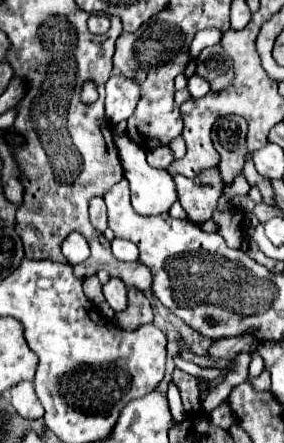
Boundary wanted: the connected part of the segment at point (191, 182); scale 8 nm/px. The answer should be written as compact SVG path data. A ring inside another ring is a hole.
M209 168L195 178L185 178L177 174L175 184L179 192L179 202L185 208L189 220L193 220L195 224L207 222L217 208L219 196L223 194L221 174L217 172L217 168Z

